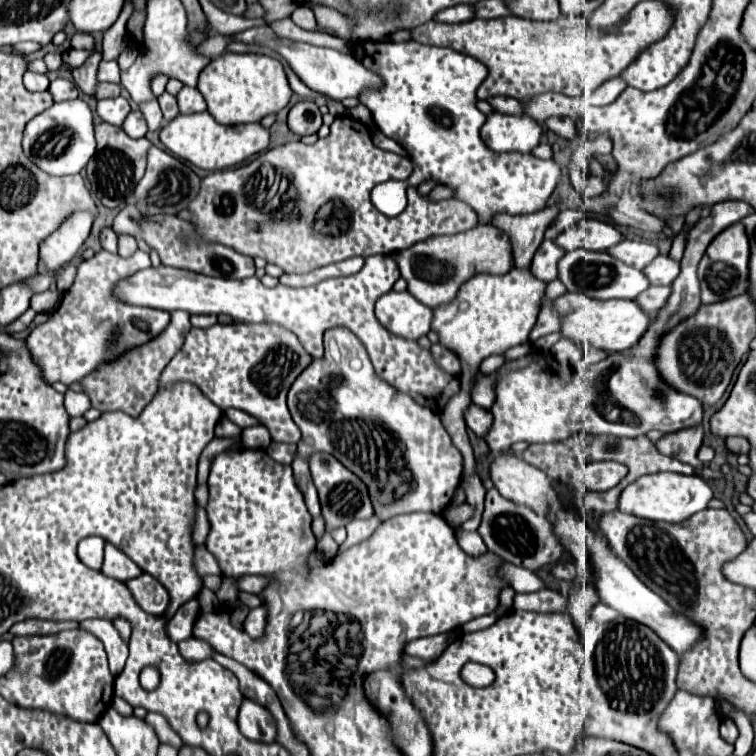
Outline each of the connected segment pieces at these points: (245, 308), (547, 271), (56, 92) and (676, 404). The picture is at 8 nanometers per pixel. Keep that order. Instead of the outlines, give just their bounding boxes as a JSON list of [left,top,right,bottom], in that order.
[[116,254,462,402],[530,240,564,282],[48,78,78,102],[486,200,754,454]]

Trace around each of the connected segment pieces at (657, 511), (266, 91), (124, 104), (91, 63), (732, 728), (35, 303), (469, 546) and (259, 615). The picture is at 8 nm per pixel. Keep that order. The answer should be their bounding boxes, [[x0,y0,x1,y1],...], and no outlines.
[[618,472,712,524],[198,52,292,124],[96,96,130,126],[72,52,102,96],[720,720,738,744],[30,290,60,314],[456,530,488,558],[244,604,268,640]]

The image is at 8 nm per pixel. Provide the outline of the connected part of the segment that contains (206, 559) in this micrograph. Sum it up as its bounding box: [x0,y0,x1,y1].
[194,545,221,576]

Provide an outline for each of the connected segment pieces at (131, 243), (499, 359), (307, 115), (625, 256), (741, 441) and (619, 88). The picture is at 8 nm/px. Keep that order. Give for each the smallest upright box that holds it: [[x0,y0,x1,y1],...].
[[118,236,138,258],[479,354,505,374],[288,100,322,136],[608,240,658,270],[726,438,750,454],[592,78,626,106]]

